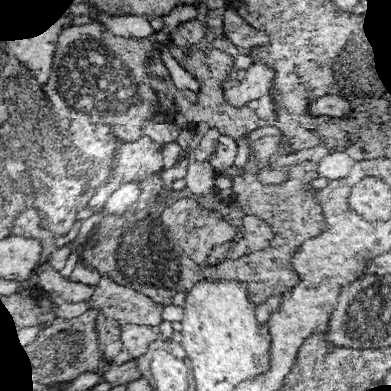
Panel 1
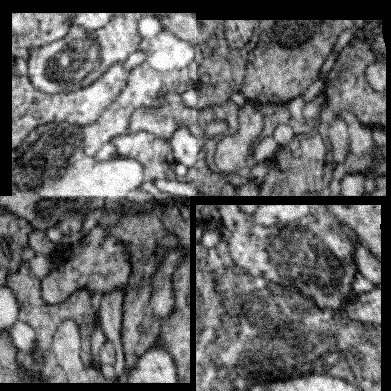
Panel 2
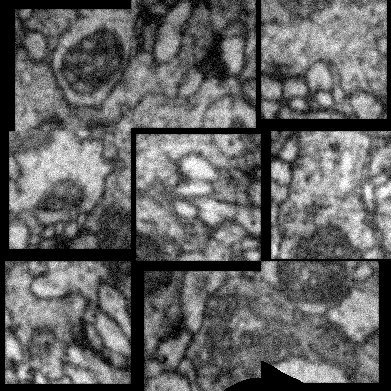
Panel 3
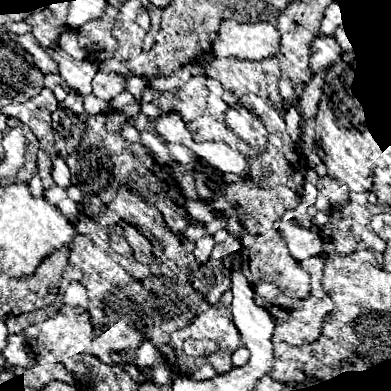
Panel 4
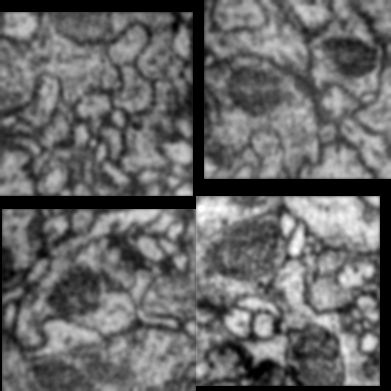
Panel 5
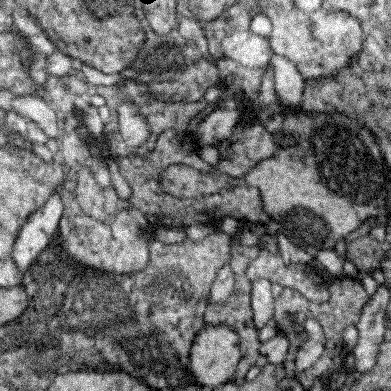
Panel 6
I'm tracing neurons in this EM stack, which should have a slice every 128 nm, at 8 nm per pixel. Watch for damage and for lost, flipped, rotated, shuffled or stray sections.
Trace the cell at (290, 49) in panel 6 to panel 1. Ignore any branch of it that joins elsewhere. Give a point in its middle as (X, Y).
(375, 310)

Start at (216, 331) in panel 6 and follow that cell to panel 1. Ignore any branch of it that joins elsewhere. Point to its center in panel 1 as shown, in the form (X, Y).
(13, 259)

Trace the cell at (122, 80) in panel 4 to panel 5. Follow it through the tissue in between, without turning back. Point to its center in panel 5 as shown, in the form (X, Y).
(238, 321)

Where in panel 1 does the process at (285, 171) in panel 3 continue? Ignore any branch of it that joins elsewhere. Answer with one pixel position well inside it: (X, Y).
(224, 155)

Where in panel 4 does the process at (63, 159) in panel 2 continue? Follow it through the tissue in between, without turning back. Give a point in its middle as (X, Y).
(5, 231)

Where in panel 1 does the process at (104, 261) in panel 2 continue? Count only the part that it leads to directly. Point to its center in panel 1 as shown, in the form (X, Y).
(116, 305)

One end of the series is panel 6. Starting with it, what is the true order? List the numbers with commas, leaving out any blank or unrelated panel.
6, 2, 3, 1, 5, 4

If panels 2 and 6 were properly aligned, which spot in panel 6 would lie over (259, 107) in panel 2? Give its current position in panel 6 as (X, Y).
(125, 82)

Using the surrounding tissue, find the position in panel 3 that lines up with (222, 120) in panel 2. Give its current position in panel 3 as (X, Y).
(233, 99)

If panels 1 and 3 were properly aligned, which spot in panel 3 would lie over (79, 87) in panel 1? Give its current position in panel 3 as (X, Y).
(304, 288)

